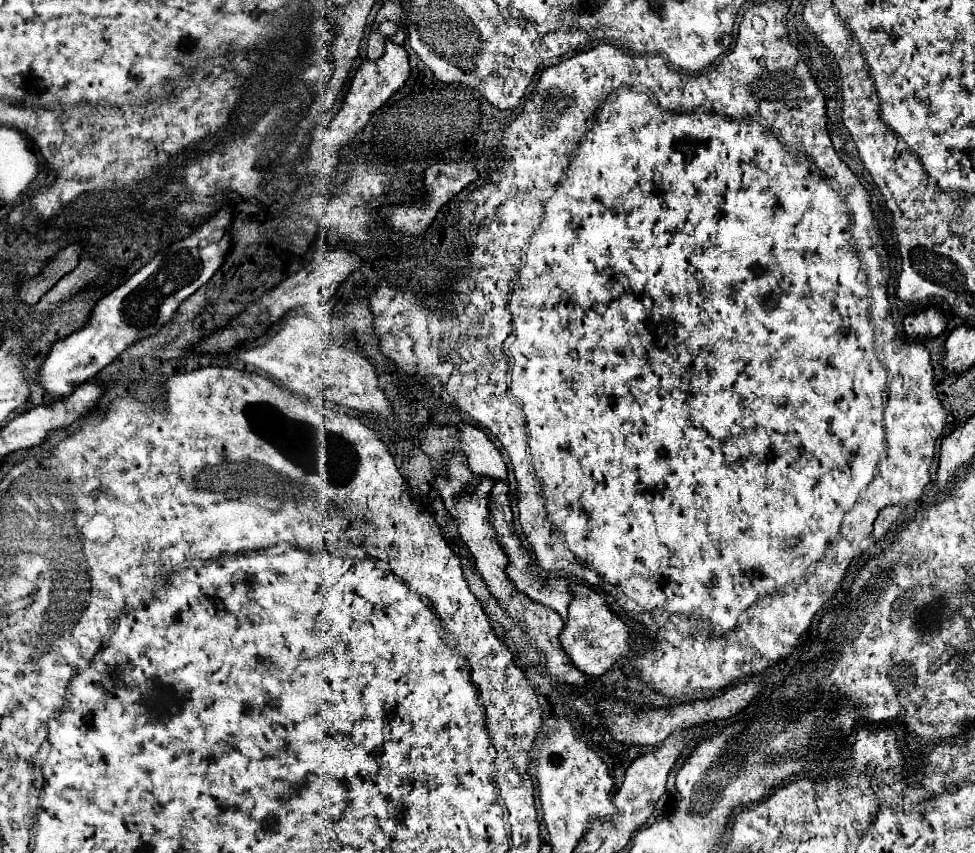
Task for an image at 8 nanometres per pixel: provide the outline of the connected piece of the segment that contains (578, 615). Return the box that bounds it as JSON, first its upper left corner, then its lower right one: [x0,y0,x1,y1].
[560,582,632,676]

